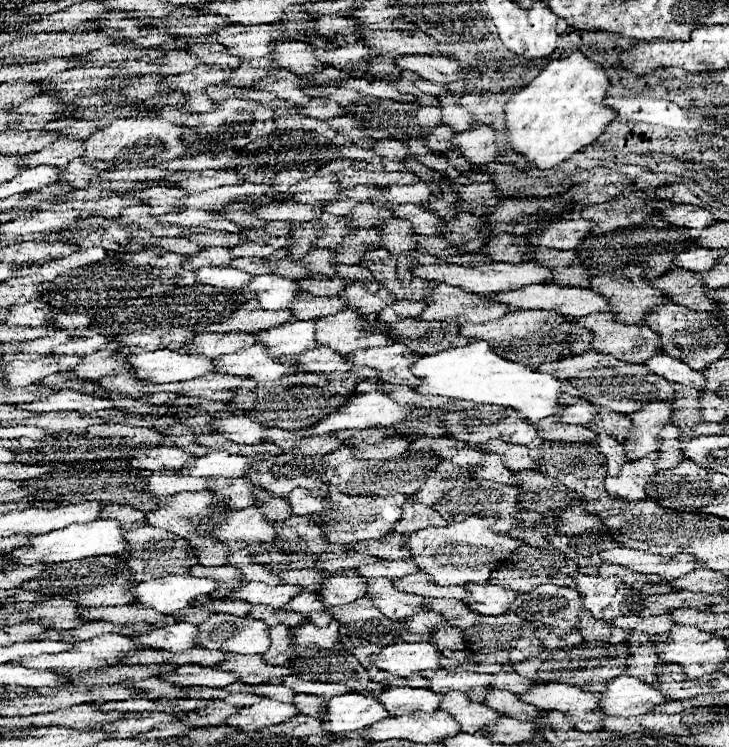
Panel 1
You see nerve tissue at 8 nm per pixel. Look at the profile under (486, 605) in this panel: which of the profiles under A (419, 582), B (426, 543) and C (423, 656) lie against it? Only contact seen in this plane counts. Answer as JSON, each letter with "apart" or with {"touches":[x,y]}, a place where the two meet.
{"A":{"touches":[465,593]},"B":{"touches":[476,583]},"C":"apart"}

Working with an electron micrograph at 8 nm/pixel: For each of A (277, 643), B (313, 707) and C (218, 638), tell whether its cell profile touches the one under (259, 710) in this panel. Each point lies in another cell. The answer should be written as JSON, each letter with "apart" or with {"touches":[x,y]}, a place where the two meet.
{"A":"apart","B":{"touches":[295,706]},"C":"apart"}

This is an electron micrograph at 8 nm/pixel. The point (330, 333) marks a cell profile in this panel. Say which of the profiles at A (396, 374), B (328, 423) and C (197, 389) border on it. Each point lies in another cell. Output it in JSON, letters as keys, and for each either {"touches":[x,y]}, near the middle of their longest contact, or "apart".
{"A":{"touches":[368,348]},"B":"apart","C":"apart"}

